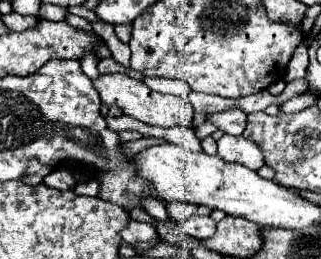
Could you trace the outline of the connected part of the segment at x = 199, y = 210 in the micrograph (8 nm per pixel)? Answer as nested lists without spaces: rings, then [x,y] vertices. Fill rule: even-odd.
[[[175,202],[175,204],[167,204],[167,212],[169,212],[169,216],[175,216],[177,222],[183,222],[183,218],[193,216],[193,214],[210,215],[212,209],[204,205],[193,206],[187,202]]]

